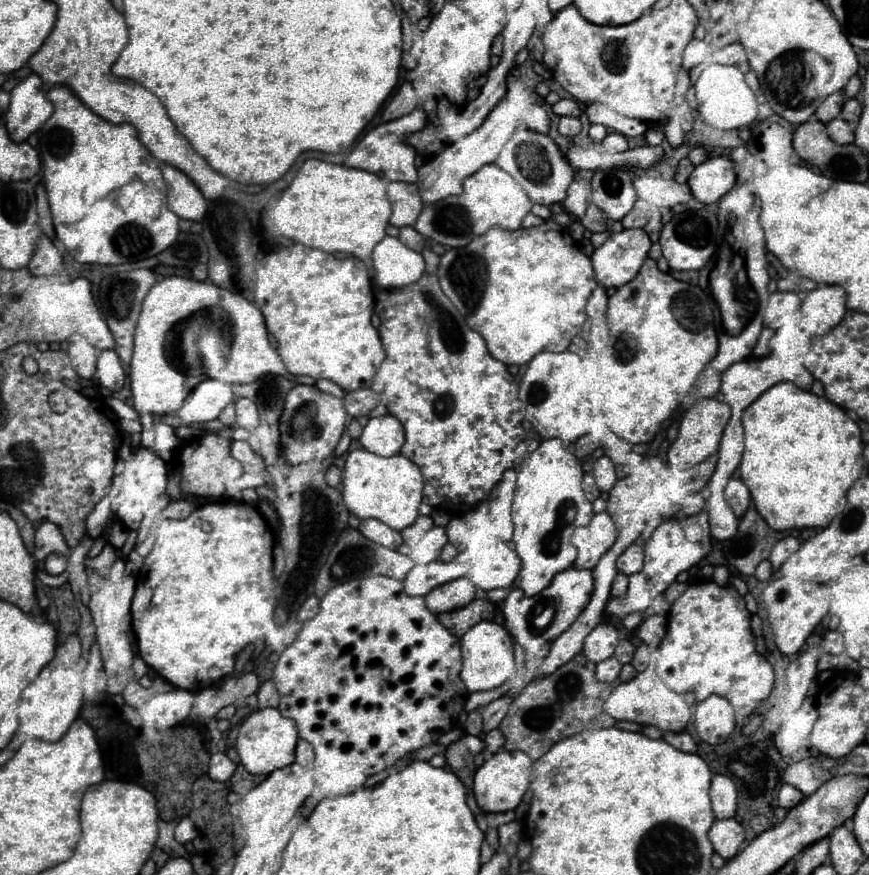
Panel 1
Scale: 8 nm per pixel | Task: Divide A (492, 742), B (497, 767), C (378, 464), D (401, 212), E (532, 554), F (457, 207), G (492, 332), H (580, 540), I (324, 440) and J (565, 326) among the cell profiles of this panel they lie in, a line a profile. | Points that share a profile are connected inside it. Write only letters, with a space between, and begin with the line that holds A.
A
B
C
D
E
F
G J
H
I

